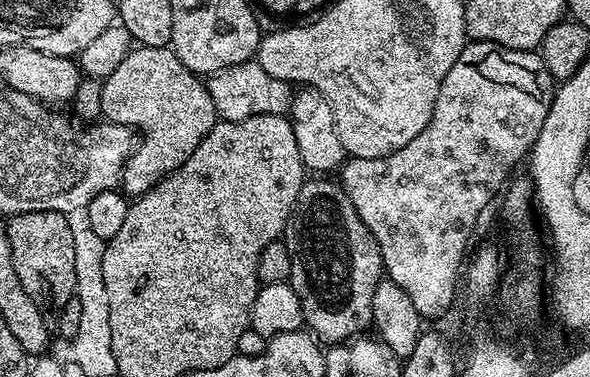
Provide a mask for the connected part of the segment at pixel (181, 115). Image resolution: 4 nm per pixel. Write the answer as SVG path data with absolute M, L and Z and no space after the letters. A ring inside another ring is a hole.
M133 46L126 61L122 61L122 65L118 65L118 69L103 80L103 86L101 116L107 122L131 127L133 132L144 134L144 144L135 148L124 163L124 172L120 174L119 186L129 197L146 194L155 183L162 182L167 175L177 171L218 121L205 80L186 69L171 46ZM140 70L144 70L145 77L152 83L128 79L132 71Z

